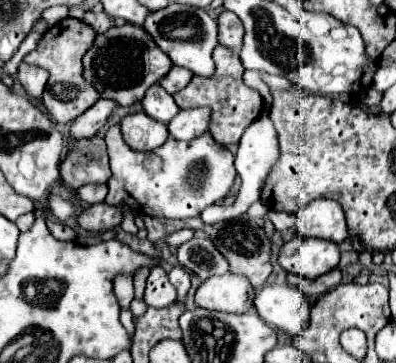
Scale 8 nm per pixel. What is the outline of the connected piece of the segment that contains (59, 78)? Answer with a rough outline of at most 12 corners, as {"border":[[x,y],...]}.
{"border":[[66,17],[24,57],[50,73],[44,107],[70,123],[100,99],[82,75],[98,33]]}

